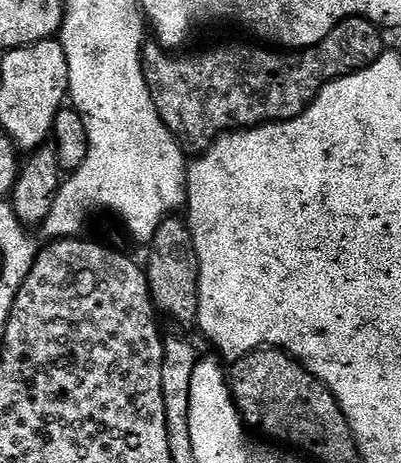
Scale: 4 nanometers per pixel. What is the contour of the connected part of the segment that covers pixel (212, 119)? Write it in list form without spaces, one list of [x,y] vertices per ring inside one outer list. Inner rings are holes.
[[[353,16],[336,25],[332,34],[324,38],[324,42],[298,51],[271,50],[266,46],[245,48],[242,44],[234,44],[231,48],[206,48],[203,52],[171,54],[161,44],[151,42],[142,49],[142,69],[164,126],[168,126],[178,143],[187,149],[205,150],[219,136],[231,130],[257,128],[260,124],[291,120],[304,114],[304,110],[318,97],[325,84],[372,66],[372,62],[376,62],[383,54],[382,36],[383,29],[378,25],[362,16]]]

